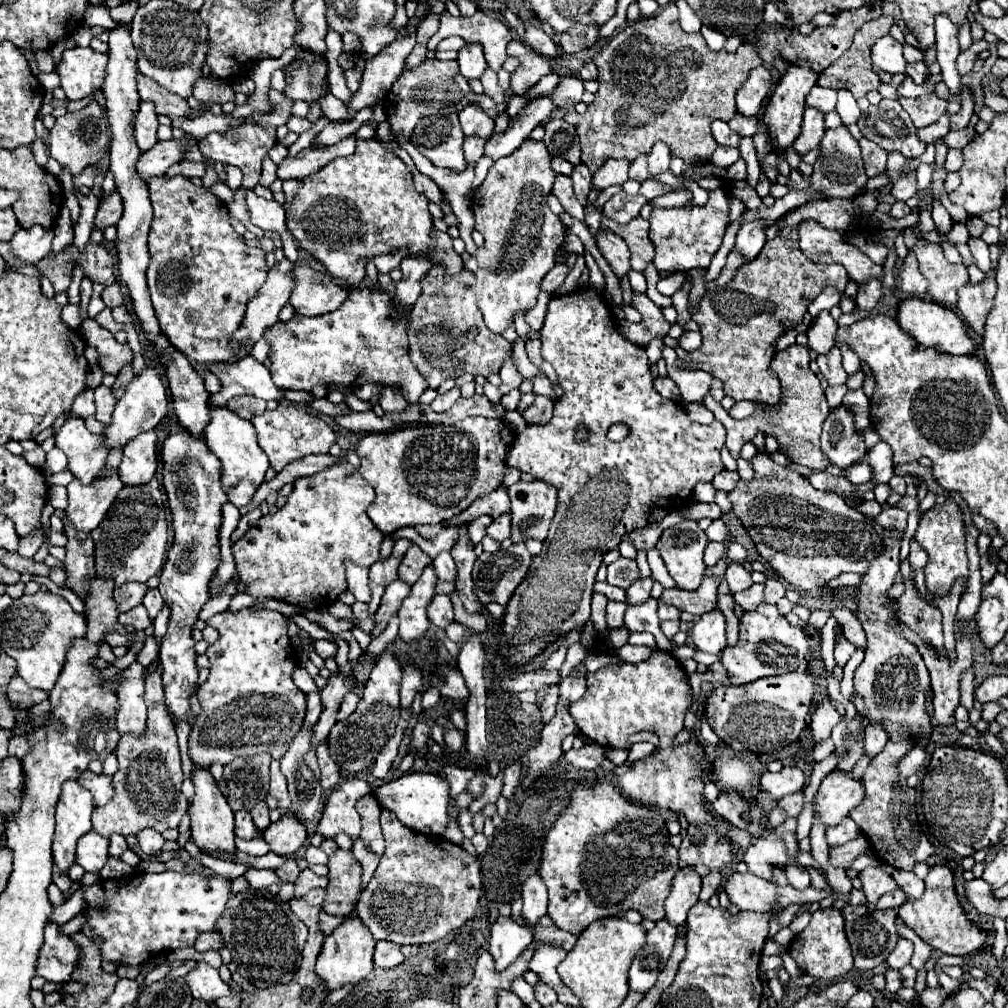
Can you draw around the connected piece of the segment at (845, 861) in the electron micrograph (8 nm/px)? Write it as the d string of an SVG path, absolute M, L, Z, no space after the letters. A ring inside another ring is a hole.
M858 834L852 842L846 842L842 846L834 846L830 848L830 864L834 868L850 868L850 864L860 856L860 854L866 854L868 850L868 842L862 834Z

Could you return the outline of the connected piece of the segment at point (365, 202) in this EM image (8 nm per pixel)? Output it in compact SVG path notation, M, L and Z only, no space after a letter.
M358 140L356 152L346 158L336 158L326 168L310 178L284 182L284 208L288 228L300 246L320 260L326 270L356 286L366 276L366 262L390 250L408 248L412 254L422 254L430 240L436 240L434 264L442 262L446 272L464 270L462 258L452 250L452 238L432 226L428 200L416 192L406 164L382 144Z

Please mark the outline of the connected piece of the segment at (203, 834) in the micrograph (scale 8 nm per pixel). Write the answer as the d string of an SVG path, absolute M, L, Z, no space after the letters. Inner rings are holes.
M196 766L192 768L192 782L194 782L194 788L196 788L196 794L194 794L194 802L188 810L190 818L192 818L192 840L198 844L198 848L206 848L206 850L226 850L226 852L234 852L236 846L234 846L234 812L232 808L228 806L226 798L222 796L222 792L218 790L212 774L202 768L202 766Z

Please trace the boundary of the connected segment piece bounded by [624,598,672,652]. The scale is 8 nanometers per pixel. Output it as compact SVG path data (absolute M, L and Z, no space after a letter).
M654 598L644 602L642 606L628 606L624 626L628 632L650 632L650 634L654 634L656 642L660 644L660 650L670 652L672 642L662 634L656 610L658 610L658 600L654 600Z

